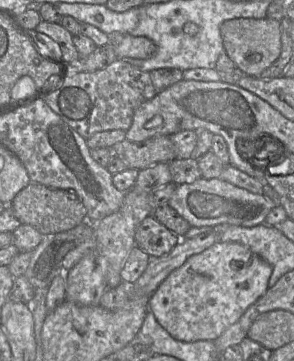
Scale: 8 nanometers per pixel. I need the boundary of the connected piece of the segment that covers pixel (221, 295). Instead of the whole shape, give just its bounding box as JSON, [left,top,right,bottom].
[148,242,272,342]

